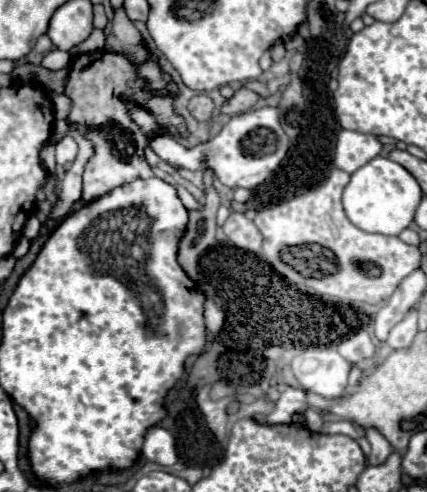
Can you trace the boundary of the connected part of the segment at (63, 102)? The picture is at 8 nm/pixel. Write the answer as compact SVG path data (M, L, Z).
M59 95L53 99L53 113L57 119L67 119L67 113L69 113L69 99L65 95Z

